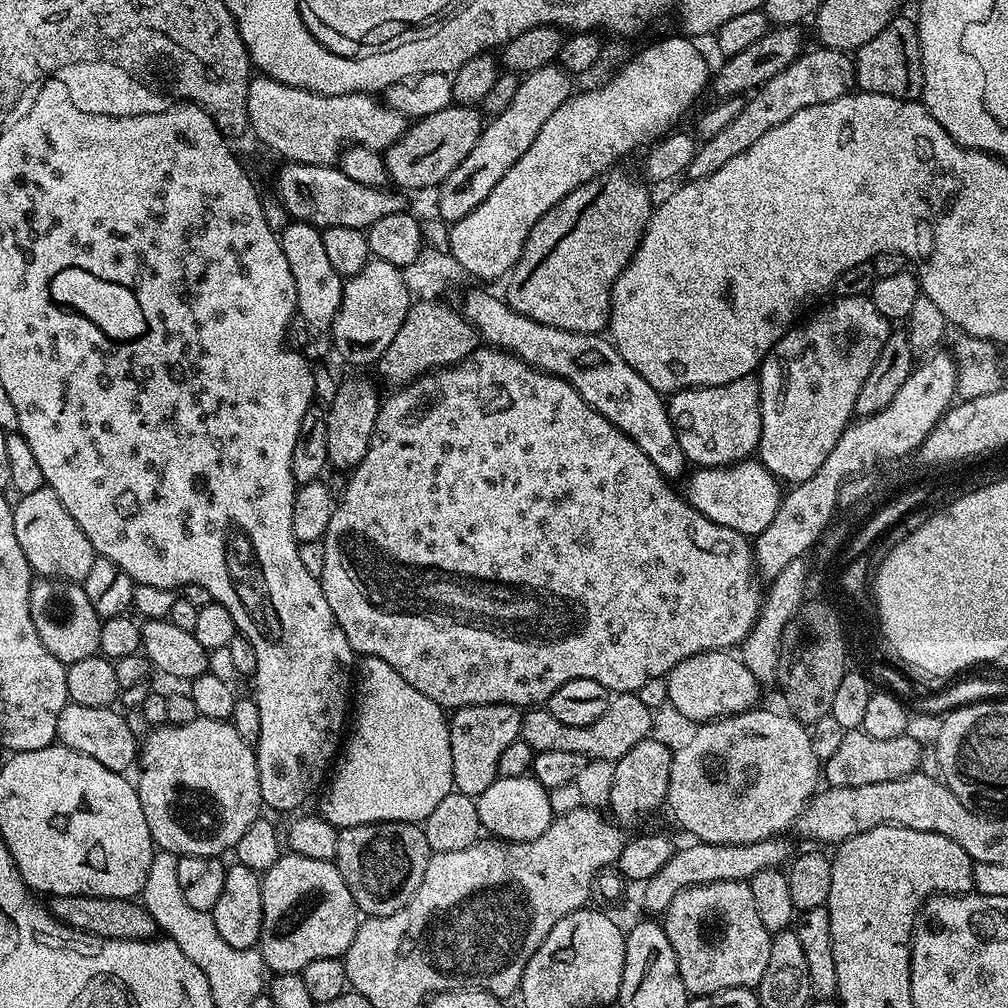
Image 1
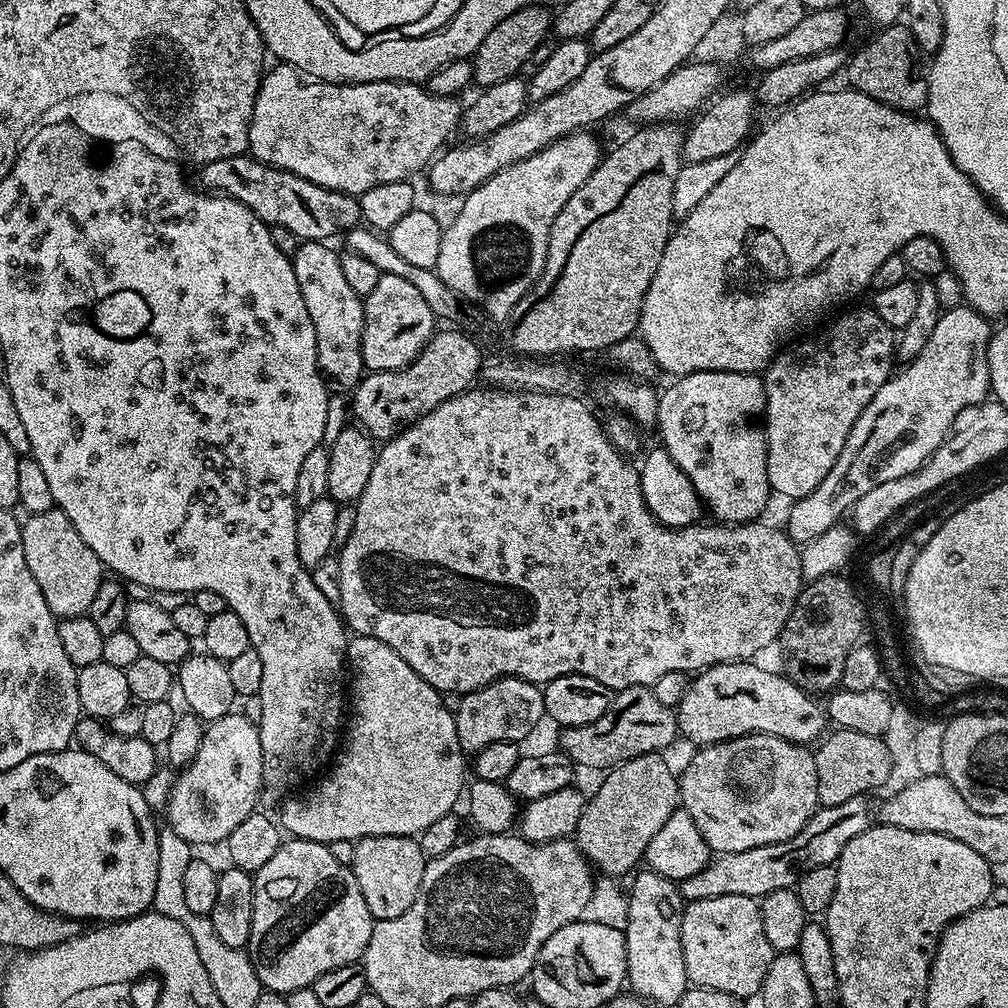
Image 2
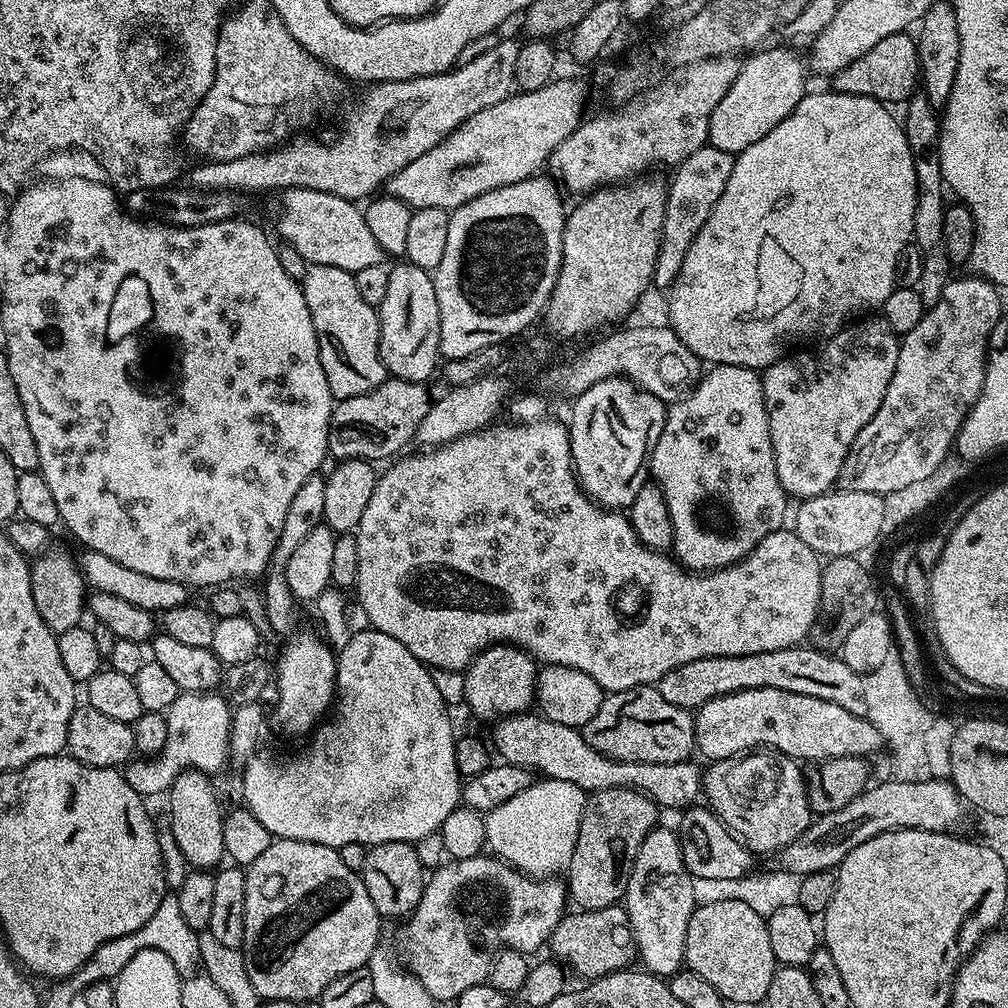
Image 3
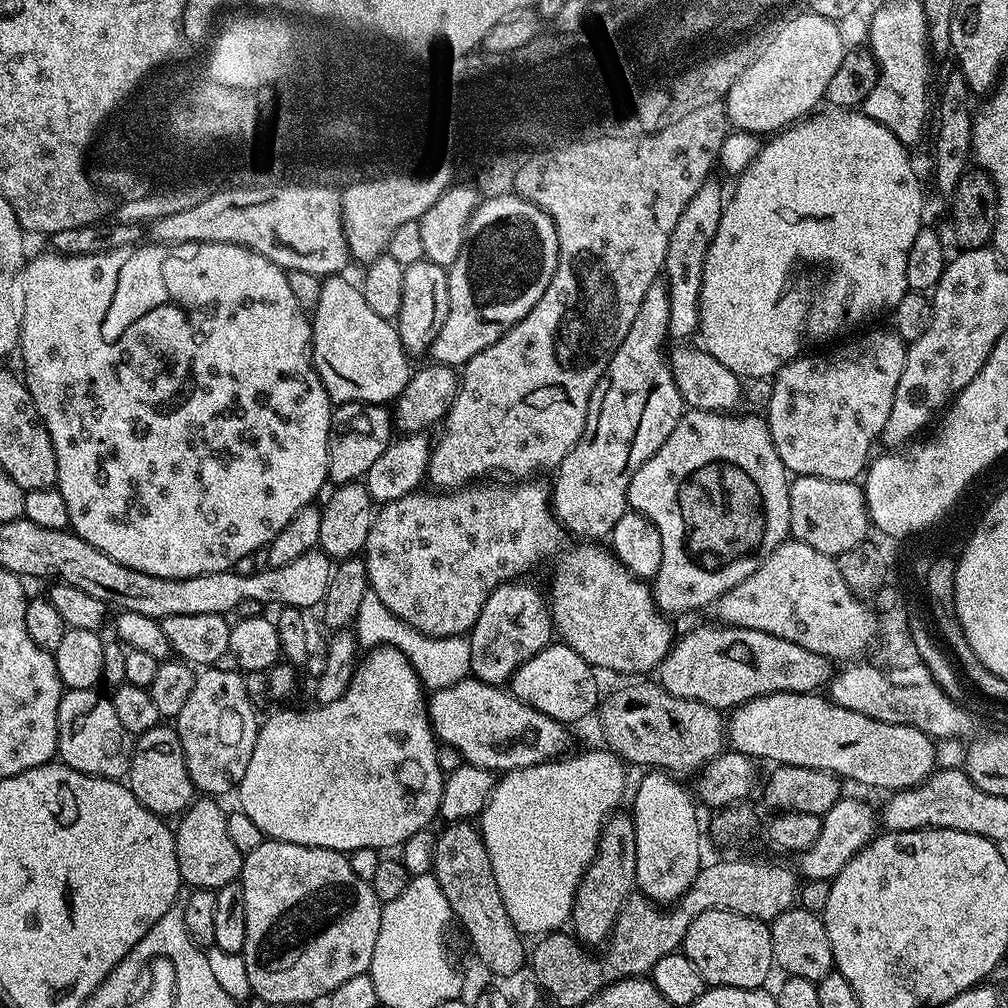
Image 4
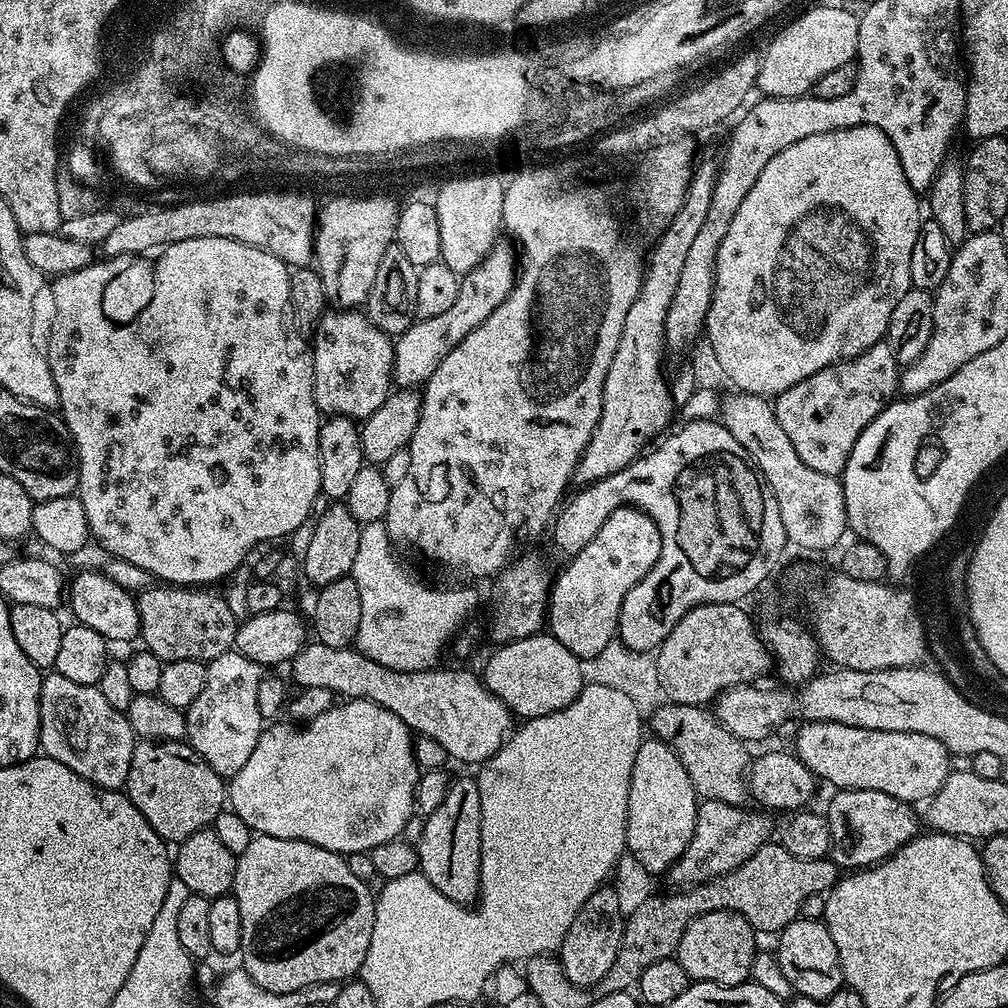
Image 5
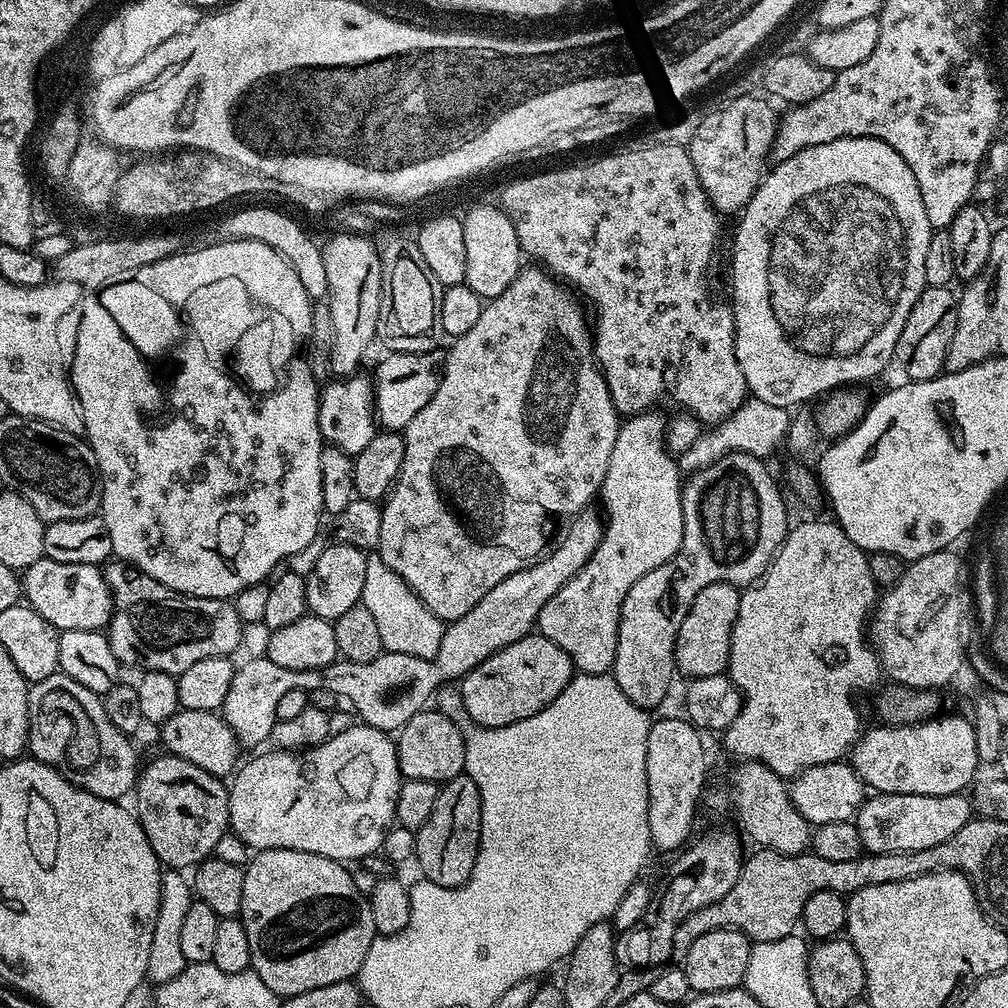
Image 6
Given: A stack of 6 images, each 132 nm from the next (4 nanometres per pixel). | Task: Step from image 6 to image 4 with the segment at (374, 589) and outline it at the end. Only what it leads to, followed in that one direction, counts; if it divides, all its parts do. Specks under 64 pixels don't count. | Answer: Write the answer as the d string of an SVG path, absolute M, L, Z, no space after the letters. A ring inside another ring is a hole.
M367 589L362 598L354 621L354 631L357 643L363 649L371 650L387 646L406 654L407 660L420 678L420 683L429 691L452 687L467 679L471 673L470 646L467 637L430 636L414 630L408 623L391 614L372 589Z

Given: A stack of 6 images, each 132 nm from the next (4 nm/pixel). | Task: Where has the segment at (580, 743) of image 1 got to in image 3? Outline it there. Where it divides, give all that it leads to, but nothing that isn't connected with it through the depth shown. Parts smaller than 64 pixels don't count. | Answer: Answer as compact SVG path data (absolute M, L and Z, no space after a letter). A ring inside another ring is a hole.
M650 684L605 695L598 714L586 722L582 733L594 750L623 763L682 763L696 752L693 713L666 702L659 687Z

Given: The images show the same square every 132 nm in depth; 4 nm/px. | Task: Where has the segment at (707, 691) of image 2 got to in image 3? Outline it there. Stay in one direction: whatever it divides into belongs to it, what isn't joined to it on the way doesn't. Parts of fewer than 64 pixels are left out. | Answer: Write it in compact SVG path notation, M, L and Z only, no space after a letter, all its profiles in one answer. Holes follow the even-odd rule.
M747 688L741 692L731 692L708 700L701 708L695 709L694 719L696 721L696 752L704 755L705 761L708 762L729 760L732 756L763 748L785 752L797 762L805 762L804 760L823 762L843 756L868 758L871 757L871 752L885 747L882 734L874 728L866 715L855 716L850 714L850 710L842 710L842 706L834 706L834 702L826 702L822 698L773 688Z

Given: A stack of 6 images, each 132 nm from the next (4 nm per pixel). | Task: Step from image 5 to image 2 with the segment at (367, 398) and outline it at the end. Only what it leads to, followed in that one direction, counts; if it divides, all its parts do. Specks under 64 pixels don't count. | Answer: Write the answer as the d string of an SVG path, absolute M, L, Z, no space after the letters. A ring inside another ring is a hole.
M306 240L300 243L296 248L295 254L291 256L292 269L294 270L294 278L298 278L298 290L302 290L302 302L306 302L306 314L310 314L310 322L314 322L314 334L316 335L316 361L320 364L320 371L333 385L349 384L355 386L360 383L362 377L365 375L366 369L364 367L364 359L362 358L362 326L364 325L364 302L361 296L354 294L353 288L346 282L346 278L342 275L342 266L340 265L340 256L334 249L328 248L327 243L318 240Z

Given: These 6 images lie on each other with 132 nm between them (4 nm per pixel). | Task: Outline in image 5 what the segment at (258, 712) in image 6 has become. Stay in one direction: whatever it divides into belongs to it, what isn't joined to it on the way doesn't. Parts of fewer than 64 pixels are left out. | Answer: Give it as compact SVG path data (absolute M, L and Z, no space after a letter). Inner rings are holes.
M235 650L207 661L207 665L206 686L186 710L186 740L216 773L231 778L250 762L250 754L254 754L254 746L258 746L260 733L266 727L266 721L258 714L262 668Z

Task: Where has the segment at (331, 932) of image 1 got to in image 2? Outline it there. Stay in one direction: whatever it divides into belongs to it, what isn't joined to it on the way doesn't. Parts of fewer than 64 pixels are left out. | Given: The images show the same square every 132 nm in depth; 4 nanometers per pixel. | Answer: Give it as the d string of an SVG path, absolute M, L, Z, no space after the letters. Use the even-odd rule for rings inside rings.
M285 839L281 843L278 854L274 854L274 858L270 858L270 862L266 862L266 866L262 866L262 870L254 873L252 885L254 886L254 918L250 922L250 942L246 951L252 959L252 964L256 967L261 989L287 994L294 990L310 988L315 980L322 978L322 974L326 974L326 970L334 970L338 966L355 964L363 957L366 946L370 942L370 934L374 923L370 914L370 906L366 906L366 898L362 898L362 890L358 890L358 882L354 878L351 867L338 862L338 858L334 858L329 845L319 844L313 840Z

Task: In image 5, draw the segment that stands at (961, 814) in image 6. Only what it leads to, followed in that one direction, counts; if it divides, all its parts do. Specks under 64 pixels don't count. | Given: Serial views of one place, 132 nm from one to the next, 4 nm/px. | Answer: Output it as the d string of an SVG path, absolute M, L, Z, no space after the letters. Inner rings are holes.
M853 788L836 790L831 794L832 809L827 809L826 812L832 835L830 859L841 870L871 868L873 864L893 856L918 834L917 809L898 798L890 798L890 794L882 794L878 790Z

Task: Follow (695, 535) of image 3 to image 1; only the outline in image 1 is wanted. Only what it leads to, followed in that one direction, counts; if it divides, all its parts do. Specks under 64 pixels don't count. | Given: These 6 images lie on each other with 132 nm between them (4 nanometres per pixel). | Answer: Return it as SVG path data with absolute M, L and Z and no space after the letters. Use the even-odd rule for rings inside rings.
M743 376L722 386L684 388L681 392L671 393L667 407L669 418L679 433L685 458L693 465L702 468L725 468L727 464L749 459L760 447L760 385L752 376Z

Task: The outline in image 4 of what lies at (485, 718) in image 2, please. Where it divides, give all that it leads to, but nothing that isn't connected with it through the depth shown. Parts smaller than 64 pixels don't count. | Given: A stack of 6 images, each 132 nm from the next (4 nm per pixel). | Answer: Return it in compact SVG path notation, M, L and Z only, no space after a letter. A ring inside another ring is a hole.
M509 582L498 586L486 598L472 631L467 633L470 646L471 675L482 683L504 686L534 654L554 640L552 609L549 601L532 584Z

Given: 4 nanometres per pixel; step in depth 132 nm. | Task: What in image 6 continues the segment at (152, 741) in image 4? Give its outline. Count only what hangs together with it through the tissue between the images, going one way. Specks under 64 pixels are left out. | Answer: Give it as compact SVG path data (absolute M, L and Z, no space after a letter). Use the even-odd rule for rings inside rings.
M171 754L159 755L154 757L145 768L143 765L139 769L134 789L134 797L136 796L134 812L142 830L146 830L146 838L150 838L150 846L160 859L161 865L168 870L192 870L215 853L222 834L230 831L230 806L228 805L230 788L221 777L202 770L202 766L194 766L194 762L186 758L178 758Z

